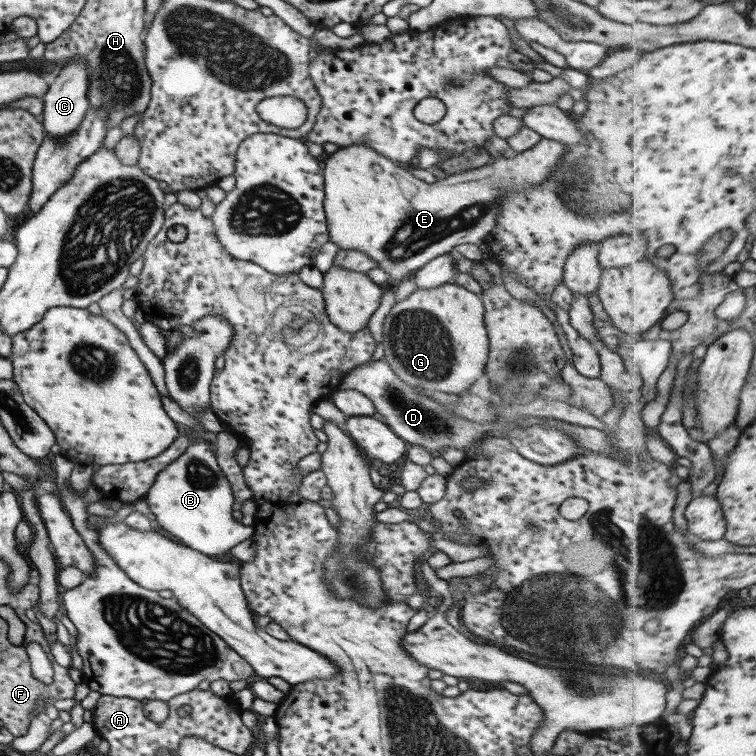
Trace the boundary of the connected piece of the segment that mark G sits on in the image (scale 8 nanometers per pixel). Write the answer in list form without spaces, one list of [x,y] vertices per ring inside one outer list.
[[[456,282],[416,289],[407,298],[397,302],[385,318],[382,333],[385,353],[382,359],[398,374],[402,382],[414,388],[422,388],[428,393],[443,392],[458,396],[467,393],[470,386],[485,375],[488,362],[489,338],[484,315],[481,297]]]

